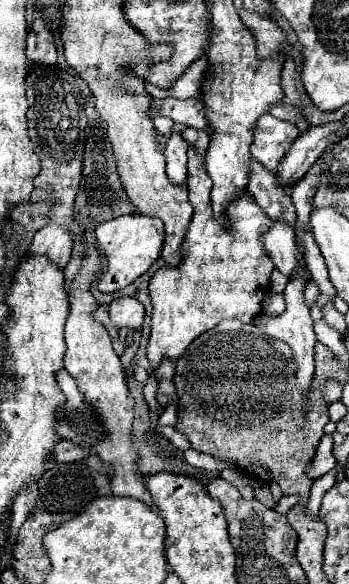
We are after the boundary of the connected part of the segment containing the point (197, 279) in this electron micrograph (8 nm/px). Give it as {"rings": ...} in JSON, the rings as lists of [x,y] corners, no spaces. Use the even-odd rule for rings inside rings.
{"rings":[[[195,145],[189,147],[187,189],[193,217],[183,239],[181,261],[175,267],[165,265],[149,281],[153,315],[147,359],[151,367],[157,367],[163,357],[181,357],[195,337],[213,329],[223,319],[233,317],[251,323],[261,313],[261,299],[269,289],[269,277],[275,269],[259,241],[271,219],[261,211],[251,193],[243,193],[227,205],[225,221],[217,221],[209,197],[211,181],[205,181],[205,157],[199,155]]]}

